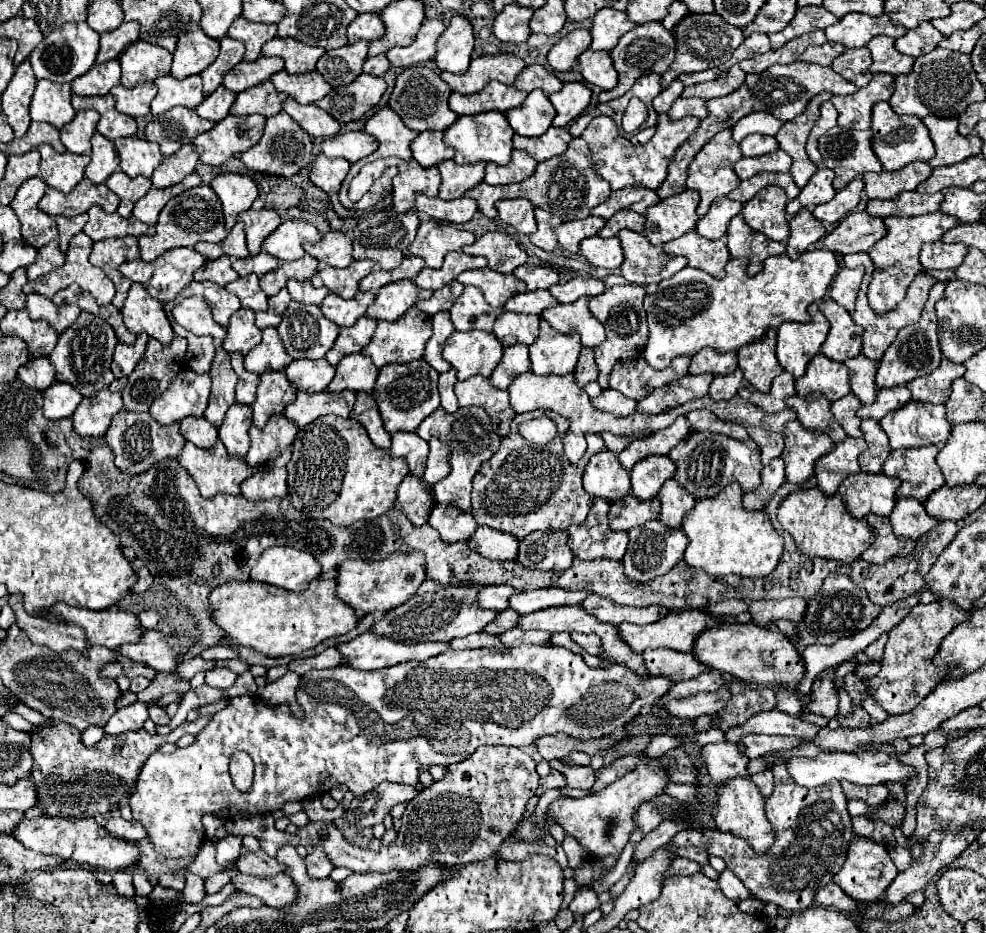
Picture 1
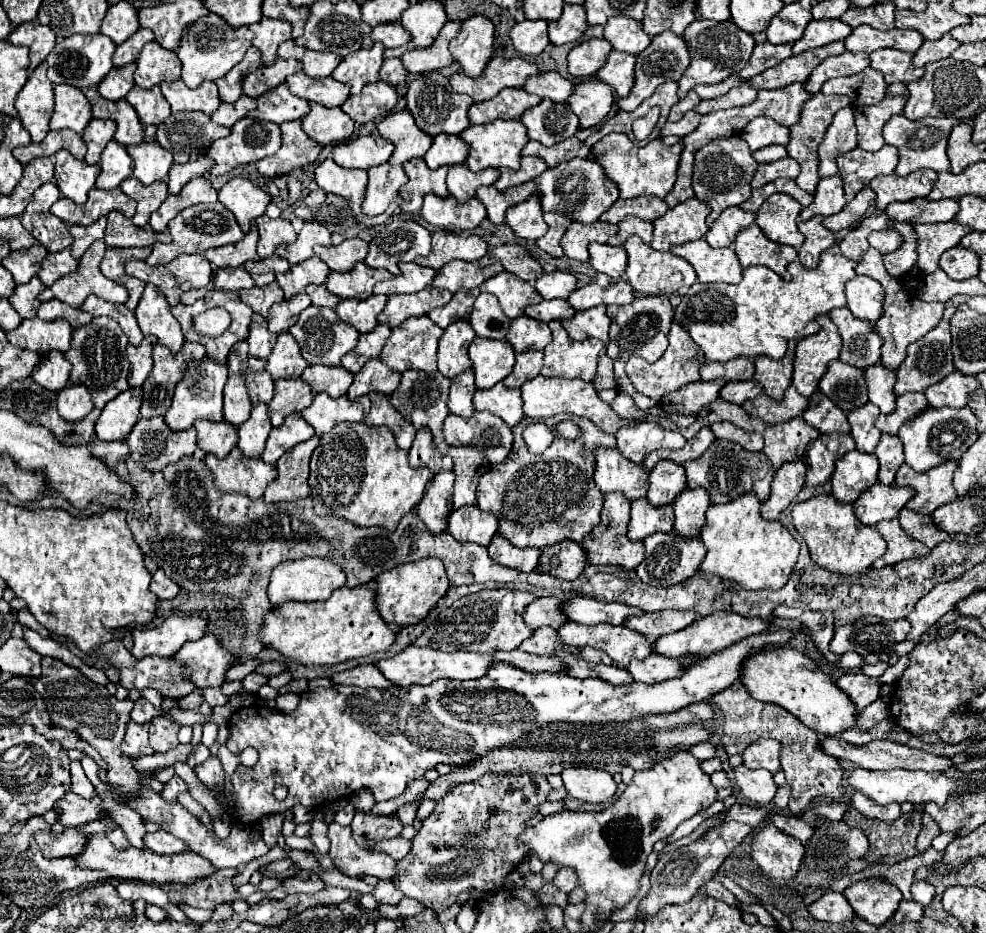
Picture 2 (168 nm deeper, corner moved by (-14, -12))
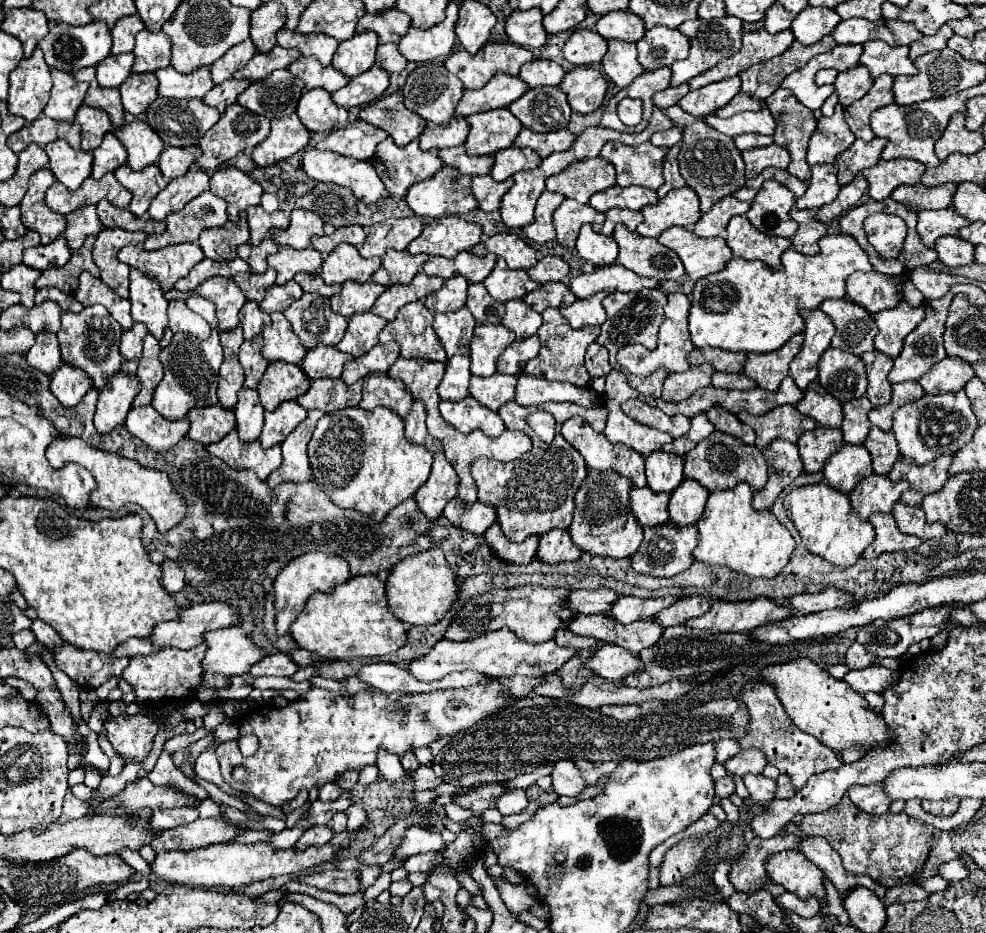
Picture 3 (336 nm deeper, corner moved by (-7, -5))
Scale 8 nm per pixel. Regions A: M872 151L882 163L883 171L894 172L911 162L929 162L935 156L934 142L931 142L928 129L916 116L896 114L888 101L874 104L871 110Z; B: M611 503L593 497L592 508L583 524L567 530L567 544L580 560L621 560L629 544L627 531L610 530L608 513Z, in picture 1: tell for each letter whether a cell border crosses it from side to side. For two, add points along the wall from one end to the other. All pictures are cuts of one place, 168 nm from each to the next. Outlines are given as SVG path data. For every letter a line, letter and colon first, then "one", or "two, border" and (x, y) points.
A: one
B: one

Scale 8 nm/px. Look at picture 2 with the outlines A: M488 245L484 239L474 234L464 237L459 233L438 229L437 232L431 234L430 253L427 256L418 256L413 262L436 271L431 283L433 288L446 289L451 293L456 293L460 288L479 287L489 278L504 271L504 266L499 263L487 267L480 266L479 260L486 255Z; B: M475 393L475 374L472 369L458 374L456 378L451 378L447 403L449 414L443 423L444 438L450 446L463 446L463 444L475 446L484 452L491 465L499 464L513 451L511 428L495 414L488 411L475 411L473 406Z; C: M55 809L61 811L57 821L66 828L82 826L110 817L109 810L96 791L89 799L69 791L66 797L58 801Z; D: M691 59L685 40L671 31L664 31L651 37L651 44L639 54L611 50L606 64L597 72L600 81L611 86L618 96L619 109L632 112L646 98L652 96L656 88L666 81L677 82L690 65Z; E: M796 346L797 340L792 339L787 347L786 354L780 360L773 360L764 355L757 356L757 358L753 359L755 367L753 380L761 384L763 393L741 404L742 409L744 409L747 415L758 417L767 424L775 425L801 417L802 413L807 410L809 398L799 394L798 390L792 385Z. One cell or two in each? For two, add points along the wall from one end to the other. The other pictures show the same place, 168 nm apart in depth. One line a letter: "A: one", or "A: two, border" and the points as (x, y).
A: two, border (478, 262), (453, 259), (436, 271)
B: two, border (474, 410), (468, 417), (463, 417), (452, 411), (449, 412)
C: one
D: two, border (636, 55), (634, 83), (629, 92), (618, 99)
E: two, border (791, 384), (778, 400), (773, 399), (765, 392), (763, 393)

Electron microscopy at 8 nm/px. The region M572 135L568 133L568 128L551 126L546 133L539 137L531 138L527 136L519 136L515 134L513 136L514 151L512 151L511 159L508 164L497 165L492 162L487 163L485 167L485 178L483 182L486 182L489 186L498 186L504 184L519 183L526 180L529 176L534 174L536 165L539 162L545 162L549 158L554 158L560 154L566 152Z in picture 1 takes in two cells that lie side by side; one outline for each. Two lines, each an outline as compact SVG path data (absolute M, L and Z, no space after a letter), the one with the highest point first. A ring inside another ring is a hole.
M551 126L546 133L535 138L515 134L513 145L515 150L522 150L530 154L536 162L545 162L549 158L564 154L572 137L567 127Z
M514 149L508 164L487 163L483 182L489 186L522 182L534 174L537 164L539 162L536 162L527 152Z

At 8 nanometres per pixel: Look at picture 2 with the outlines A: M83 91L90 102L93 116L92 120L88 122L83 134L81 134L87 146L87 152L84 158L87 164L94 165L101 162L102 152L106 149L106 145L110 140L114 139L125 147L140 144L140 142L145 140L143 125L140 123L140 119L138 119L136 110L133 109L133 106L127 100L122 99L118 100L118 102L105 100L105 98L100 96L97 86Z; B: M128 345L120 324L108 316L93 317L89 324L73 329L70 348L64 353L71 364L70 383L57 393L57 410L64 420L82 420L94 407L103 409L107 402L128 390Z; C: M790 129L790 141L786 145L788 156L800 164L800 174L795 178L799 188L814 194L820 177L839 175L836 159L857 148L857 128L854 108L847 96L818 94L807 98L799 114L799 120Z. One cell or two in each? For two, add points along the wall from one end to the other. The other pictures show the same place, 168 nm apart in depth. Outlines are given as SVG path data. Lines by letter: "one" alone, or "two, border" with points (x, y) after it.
A: two, border (93, 118), (111, 119), (116, 125), (113, 138)
B: two, border (70, 383), (83, 383), (90, 392), (91, 401), (94, 406)
C: two, border (850, 106), (843, 106), (832, 117), (817, 146), (817, 172), (821, 176)

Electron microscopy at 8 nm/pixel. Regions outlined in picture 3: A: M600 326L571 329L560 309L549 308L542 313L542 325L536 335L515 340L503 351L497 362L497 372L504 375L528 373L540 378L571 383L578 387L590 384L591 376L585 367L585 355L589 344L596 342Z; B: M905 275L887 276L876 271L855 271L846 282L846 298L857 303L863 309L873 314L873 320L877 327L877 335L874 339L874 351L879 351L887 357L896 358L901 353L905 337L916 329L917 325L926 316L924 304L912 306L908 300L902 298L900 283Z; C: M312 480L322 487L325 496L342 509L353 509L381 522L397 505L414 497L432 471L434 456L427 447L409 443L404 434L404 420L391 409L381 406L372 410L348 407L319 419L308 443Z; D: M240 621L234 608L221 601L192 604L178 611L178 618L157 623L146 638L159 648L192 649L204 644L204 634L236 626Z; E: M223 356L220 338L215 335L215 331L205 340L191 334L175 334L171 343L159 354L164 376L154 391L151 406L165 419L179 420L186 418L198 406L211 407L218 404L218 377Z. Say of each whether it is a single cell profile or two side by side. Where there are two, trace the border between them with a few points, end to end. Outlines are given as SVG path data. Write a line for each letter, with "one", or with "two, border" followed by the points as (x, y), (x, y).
A: two, border (536, 334), (540, 343), (540, 349), (524, 365), (523, 371)
B: two, border (901, 297), (894, 306), (879, 310), (873, 314)
C: one
D: one
E: one

